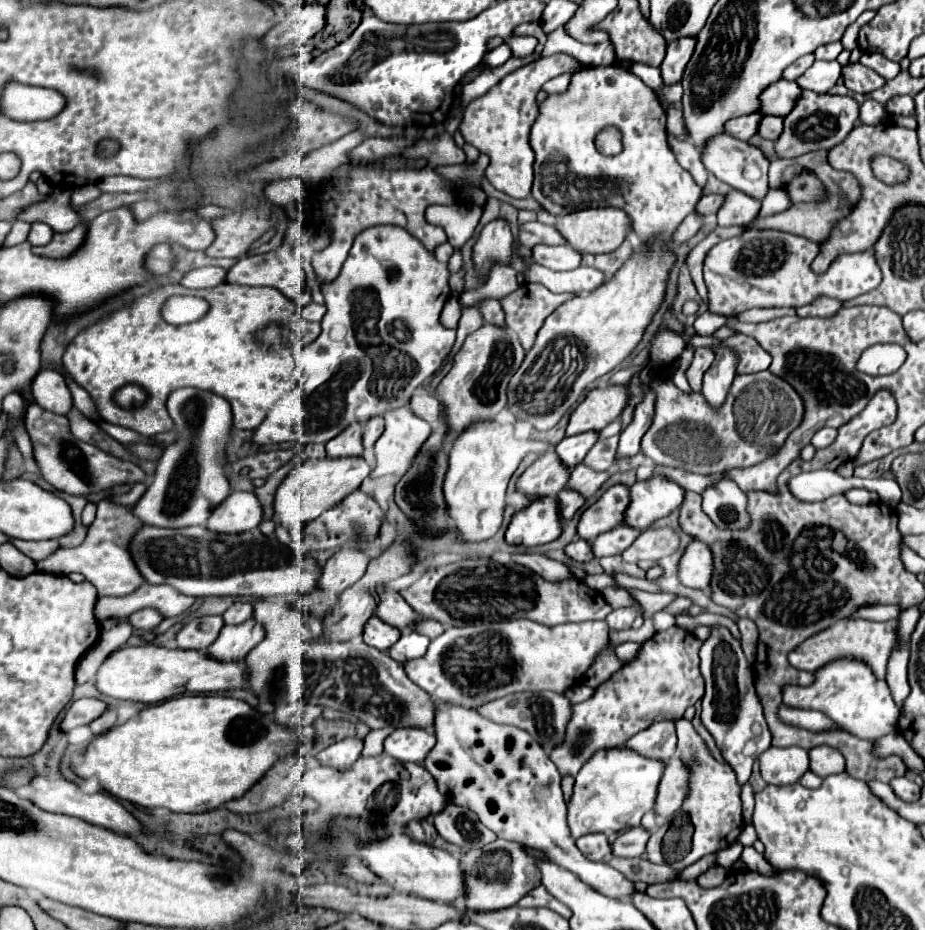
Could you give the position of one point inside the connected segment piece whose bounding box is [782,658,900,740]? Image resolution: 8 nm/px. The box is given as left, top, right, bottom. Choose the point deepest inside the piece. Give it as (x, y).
(847, 691)

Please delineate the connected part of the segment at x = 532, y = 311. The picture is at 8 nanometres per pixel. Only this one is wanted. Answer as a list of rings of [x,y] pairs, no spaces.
[[[522,284],[500,300],[506,314],[506,328],[518,336],[524,350],[530,350],[544,320],[572,296],[574,294],[554,294],[544,284]]]

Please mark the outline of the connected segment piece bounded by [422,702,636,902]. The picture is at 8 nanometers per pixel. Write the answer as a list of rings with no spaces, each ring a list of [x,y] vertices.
[[[438,702],[436,746],[422,762],[422,766],[434,776],[442,796],[446,796],[448,802],[466,806],[472,812],[476,812],[482,824],[488,826],[492,832],[496,832],[498,838],[514,840],[526,844],[528,848],[540,848],[548,854],[550,860],[554,860],[554,864],[574,872],[582,882],[596,888],[604,896],[630,902],[630,896],[634,896],[636,892],[634,882],[626,880],[626,876],[610,868],[610,864],[592,862],[586,856],[582,856],[582,852],[576,848],[574,840],[570,838],[570,830],[566,824],[566,802],[562,796],[562,788],[558,784],[558,768],[548,758],[546,750],[528,732],[522,732],[520,728],[490,722],[484,716],[478,716],[476,710],[462,706],[448,706],[448,712],[442,712],[442,706],[444,704]]]

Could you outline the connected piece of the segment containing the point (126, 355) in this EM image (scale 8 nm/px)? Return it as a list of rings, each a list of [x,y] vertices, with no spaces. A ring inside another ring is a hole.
[[[224,282],[206,290],[188,290],[180,284],[166,284],[78,332],[78,336],[68,344],[62,362],[72,378],[86,388],[102,420],[124,428],[134,428],[134,432],[146,438],[174,428],[174,422],[166,412],[166,400],[182,386],[220,394],[232,404],[234,428],[256,430],[266,414],[302,414],[302,386],[298,382],[302,374],[300,356],[294,358],[288,348],[262,348],[262,344],[254,340],[254,332],[270,322],[286,322],[294,330],[300,344],[310,344],[320,334],[320,324],[306,322],[300,312],[294,310],[294,302],[284,298],[276,288]],[[172,294],[200,296],[210,304],[210,310],[204,318],[190,324],[166,324],[160,316],[160,308]],[[304,334],[306,342],[302,342]],[[292,370],[297,386],[293,382]],[[126,384],[144,388],[148,394],[146,402],[132,408],[120,408],[114,402],[114,394]],[[283,397],[286,404],[281,404]]]

